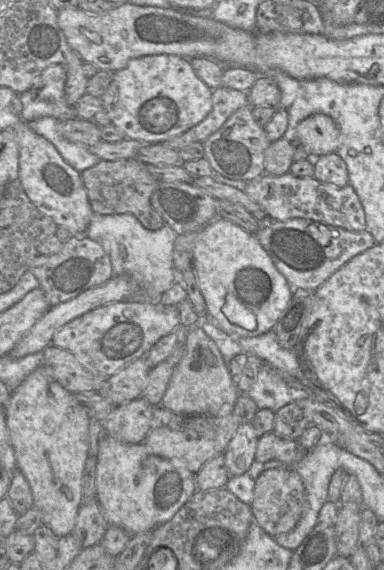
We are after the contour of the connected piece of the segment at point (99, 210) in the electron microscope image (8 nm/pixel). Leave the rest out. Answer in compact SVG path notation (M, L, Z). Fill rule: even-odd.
M134 159L100 160L96 165L81 172L90 207L95 214L110 215L130 213L150 231L161 229L165 221L151 206L150 198L158 180L148 171L147 164Z

